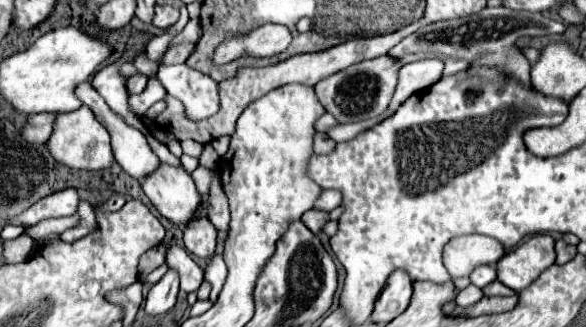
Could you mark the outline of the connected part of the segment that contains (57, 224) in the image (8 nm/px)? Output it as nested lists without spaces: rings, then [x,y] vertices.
[[[77,213],[71,215],[71,217],[63,217],[63,219],[47,219],[47,221],[41,221],[41,223],[33,225],[33,227],[29,227],[25,231],[25,235],[37,241],[37,239],[49,235],[49,233],[63,233],[63,231],[75,227],[75,225],[79,225],[79,215]]]

